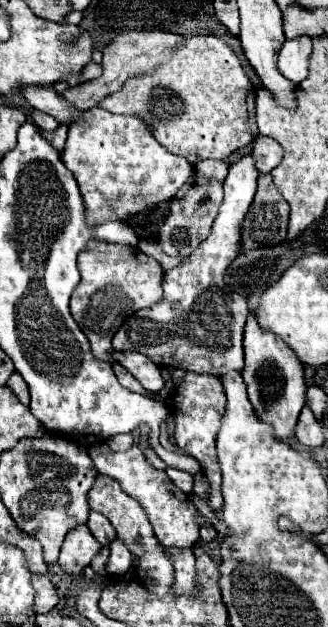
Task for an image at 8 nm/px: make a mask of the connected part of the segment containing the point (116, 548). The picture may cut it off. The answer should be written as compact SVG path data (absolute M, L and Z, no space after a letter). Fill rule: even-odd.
M115 539L109 547L111 547L111 555L109 555L107 569L113 575L123 575L131 565L131 553L121 539Z

